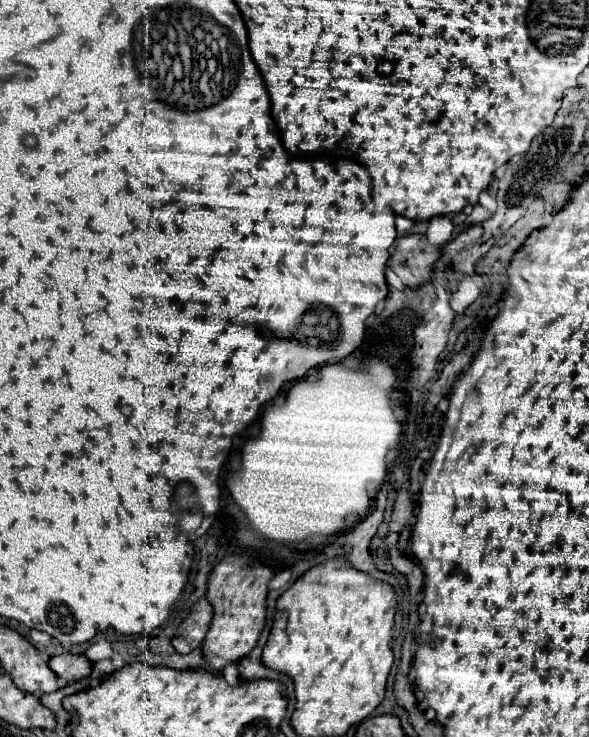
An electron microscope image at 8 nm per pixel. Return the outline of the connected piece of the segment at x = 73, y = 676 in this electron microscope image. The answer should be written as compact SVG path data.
M73 653L57 655L51 657L49 665L65 681L79 681L91 675L91 661L85 659L85 655L73 655Z

